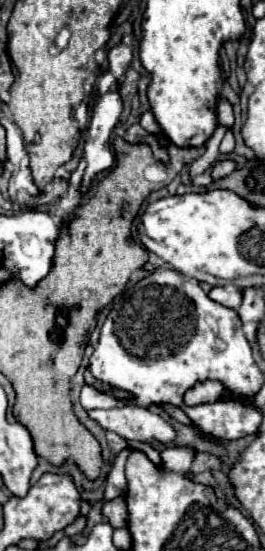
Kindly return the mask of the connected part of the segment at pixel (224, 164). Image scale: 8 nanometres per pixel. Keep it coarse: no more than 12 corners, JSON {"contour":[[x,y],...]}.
{"contour":[[222,160],[212,168],[214,178],[226,178],[234,172],[232,160]]}

